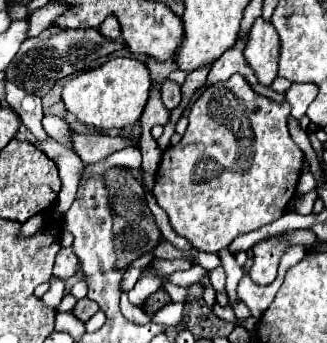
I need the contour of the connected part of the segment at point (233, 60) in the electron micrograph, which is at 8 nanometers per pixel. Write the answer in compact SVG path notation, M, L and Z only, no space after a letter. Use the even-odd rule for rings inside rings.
M247 36L237 38L237 42L233 44L233 48L227 50L227 52L211 66L211 72L209 72L209 76L207 76L207 84L215 84L215 82L221 82L221 80L229 80L233 74L241 74L257 94L261 94L261 96L265 96L265 98L269 98L269 100L273 100L273 102L279 102L279 104L285 102L285 96L283 96L283 94L277 94L277 92L273 92L271 88L259 84L259 80L257 80L257 76L253 74L251 66L249 66L249 64L245 62L245 58L243 58L245 44L247 44Z

